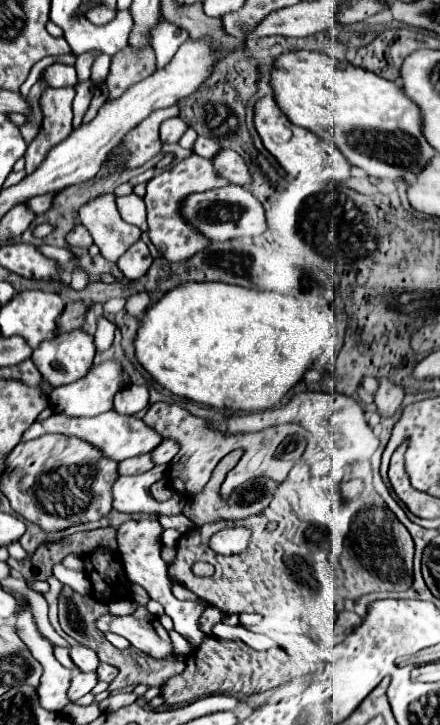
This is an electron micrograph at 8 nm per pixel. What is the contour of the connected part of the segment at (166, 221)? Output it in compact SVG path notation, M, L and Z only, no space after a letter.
M192 154L190 158L178 162L174 168L148 180L146 196L144 196L146 212L148 212L148 228L150 228L148 236L168 262L184 262L184 260L192 258L196 252L210 246L210 240L204 234L200 234L196 228L192 228L186 222L186 218L182 216L182 202L186 200L186 196L194 194L194 192L214 190L214 188L228 186L228 184L230 182L226 178L216 174L212 160L206 160L198 154Z

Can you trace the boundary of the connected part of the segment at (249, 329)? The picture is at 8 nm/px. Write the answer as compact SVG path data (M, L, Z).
M188 282L166 292L148 308L134 346L140 364L172 394L214 408L260 412L276 408L286 392L304 378L304 372L324 354L330 336L330 320L294 296L222 282Z

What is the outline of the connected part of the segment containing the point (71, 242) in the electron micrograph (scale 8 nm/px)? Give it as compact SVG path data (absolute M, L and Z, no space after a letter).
M74 226L74 230L72 232L68 232L66 234L66 244L68 246L80 246L80 248L88 248L88 246L92 246L92 236L88 234L88 230L84 230L84 226Z

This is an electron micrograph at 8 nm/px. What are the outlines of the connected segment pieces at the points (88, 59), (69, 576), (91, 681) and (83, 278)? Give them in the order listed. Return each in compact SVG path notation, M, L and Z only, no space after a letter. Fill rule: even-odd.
M96 50L86 52L86 54L82 54L82 56L78 56L78 58L76 58L74 68L76 68L76 72L78 72L78 84L80 84L80 82L90 80L90 66L92 66L92 58L96 58Z
M56 564L54 566L54 576L62 582L72 586L74 590L82 592L82 594L90 594L90 580L86 578L86 574L82 570L70 570L64 564Z
M78 672L74 678L72 678L72 684L68 688L68 698L72 702L76 702L78 698L82 698L84 694L88 694L94 686L96 686L96 672Z
M76 268L71 275L70 286L74 286L74 290L84 290L84 286L87 285L88 274L81 268Z

